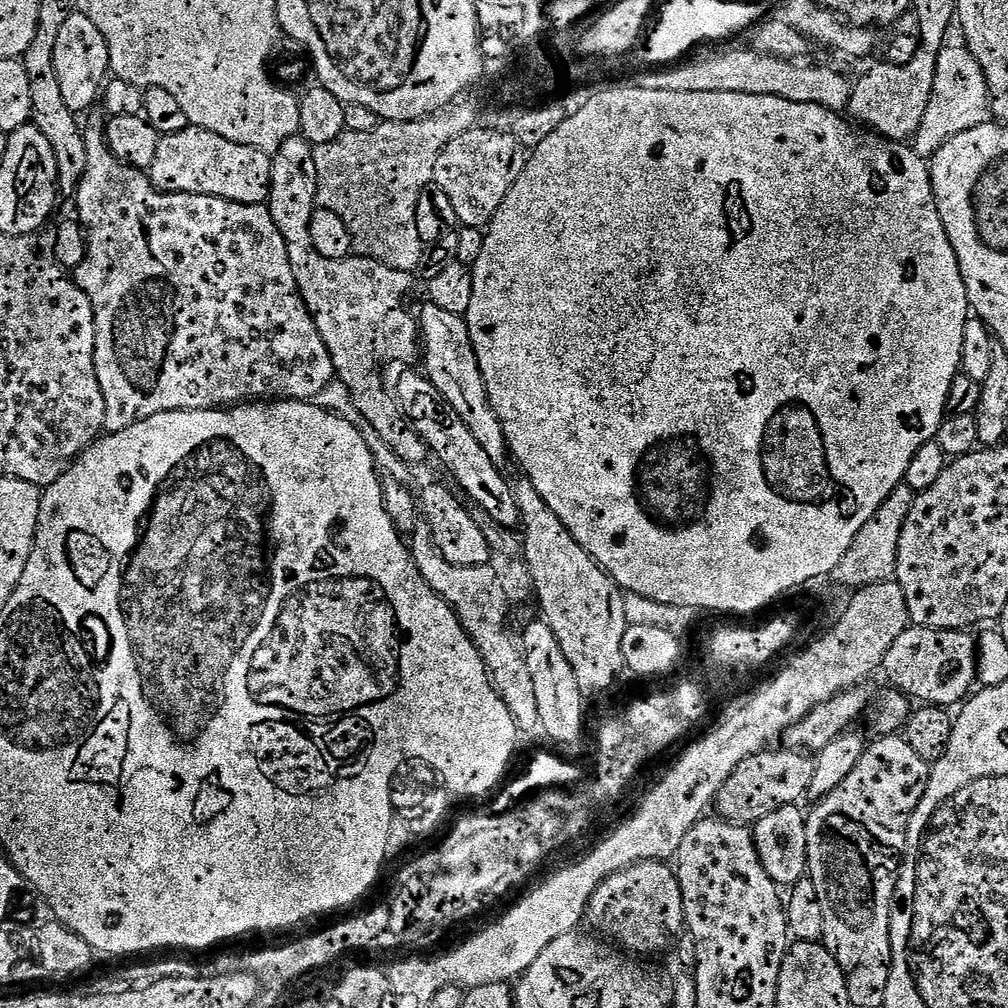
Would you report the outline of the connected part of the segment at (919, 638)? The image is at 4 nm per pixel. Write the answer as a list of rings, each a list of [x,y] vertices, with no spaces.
[[[909,626],[886,652],[883,671],[893,679],[891,685],[897,691],[920,700],[919,703],[947,708],[959,705],[968,698],[978,678],[978,644],[970,635],[962,630]]]

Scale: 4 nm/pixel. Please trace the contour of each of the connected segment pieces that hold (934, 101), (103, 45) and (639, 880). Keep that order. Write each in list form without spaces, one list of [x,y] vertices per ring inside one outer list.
[[[946,46],[936,56],[936,69],[934,70],[934,90],[929,106],[926,106],[926,115],[922,126],[917,133],[917,141],[935,150],[959,133],[974,129],[985,124],[990,118],[990,97],[988,83],[984,77],[982,66],[968,53],[967,47],[952,48]]]
[[[79,10],[73,11],[66,22],[62,22],[58,43],[54,46],[54,70],[58,73],[58,84],[62,86],[62,98],[72,112],[83,114],[95,100],[97,103],[101,99],[102,89],[110,76],[108,43],[102,38],[98,26]]]
[[[644,860],[641,864],[634,864],[630,868],[623,868],[621,872],[610,874],[610,878],[606,878],[598,886],[598,890],[594,890],[586,916],[607,939],[617,940],[626,949],[648,958],[655,957],[655,952],[664,952],[668,947],[671,949],[686,932],[682,886],[673,865],[658,860]]]

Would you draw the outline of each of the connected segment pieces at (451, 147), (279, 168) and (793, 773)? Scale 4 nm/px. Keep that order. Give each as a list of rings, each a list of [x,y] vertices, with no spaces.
[[[471,128],[441,150],[434,184],[450,198],[461,225],[484,230],[506,202],[506,194],[510,194],[514,182],[518,182],[525,163],[526,149],[518,138],[498,130]]]
[[[299,134],[291,136],[291,138],[288,139],[280,149],[278,149],[275,155],[272,156],[272,189],[270,190],[266,203],[268,205],[268,209],[270,210],[270,214],[274,218],[274,222],[278,226],[278,230],[282,234],[282,238],[286,242],[286,250],[290,254],[290,266],[294,270],[294,278],[298,282],[300,296],[304,299],[304,305],[308,307],[308,313],[312,315],[312,320],[318,326],[318,332],[322,334],[322,340],[326,342],[326,350],[330,350],[330,358],[334,362],[334,370],[336,371],[335,379],[345,383],[347,389],[350,390],[350,394],[353,396],[353,401],[356,403],[357,410],[360,411],[361,421],[369,423],[370,426],[372,426],[374,430],[376,430],[378,434],[385,439],[386,443],[393,448],[394,454],[399,456],[400,459],[410,464],[423,464],[430,456],[428,446],[420,439],[415,429],[409,428],[405,419],[401,418],[401,420],[396,424],[396,400],[390,393],[388,393],[387,386],[380,381],[380,372],[376,369],[376,364],[392,364],[395,360],[408,362],[414,359],[415,356],[417,359],[417,356],[419,355],[419,321],[413,312],[411,314],[411,312],[406,308],[406,300],[412,292],[412,288],[414,286],[413,279],[415,279],[415,277],[409,272],[398,270],[397,268],[391,268],[390,265],[383,264],[380,260],[373,260],[370,257],[359,256],[357,254],[349,256],[347,260],[331,260],[330,258],[322,258],[322,254],[318,254],[318,250],[315,249],[314,239],[310,238],[310,222],[312,221],[312,216],[318,207],[316,203],[316,182],[317,175],[315,170],[315,154],[313,152],[313,145],[309,144],[308,141]]]
[[[763,750],[745,758],[733,770],[732,776],[722,786],[714,801],[714,808],[720,811],[717,813],[723,819],[734,824],[752,826],[774,810],[799,803],[807,795],[816,768],[815,759],[796,750],[782,750],[778,754]]]

